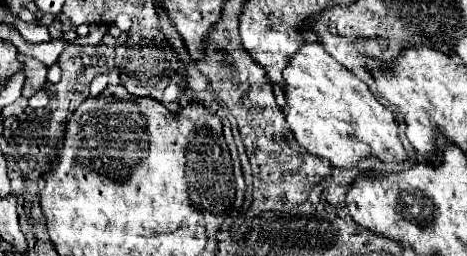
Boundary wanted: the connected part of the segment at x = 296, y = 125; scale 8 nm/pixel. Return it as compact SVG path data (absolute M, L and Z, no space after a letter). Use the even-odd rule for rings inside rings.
M303 43L299 51L289 59L287 67L283 69L283 93L285 93L285 121L289 129L295 133L297 143L307 149L311 155L321 155L331 161L335 167L353 167L361 157L375 155L383 161L403 161L405 149L399 141L397 121L389 107L379 103L371 89L357 79L349 69L339 65L319 43Z

